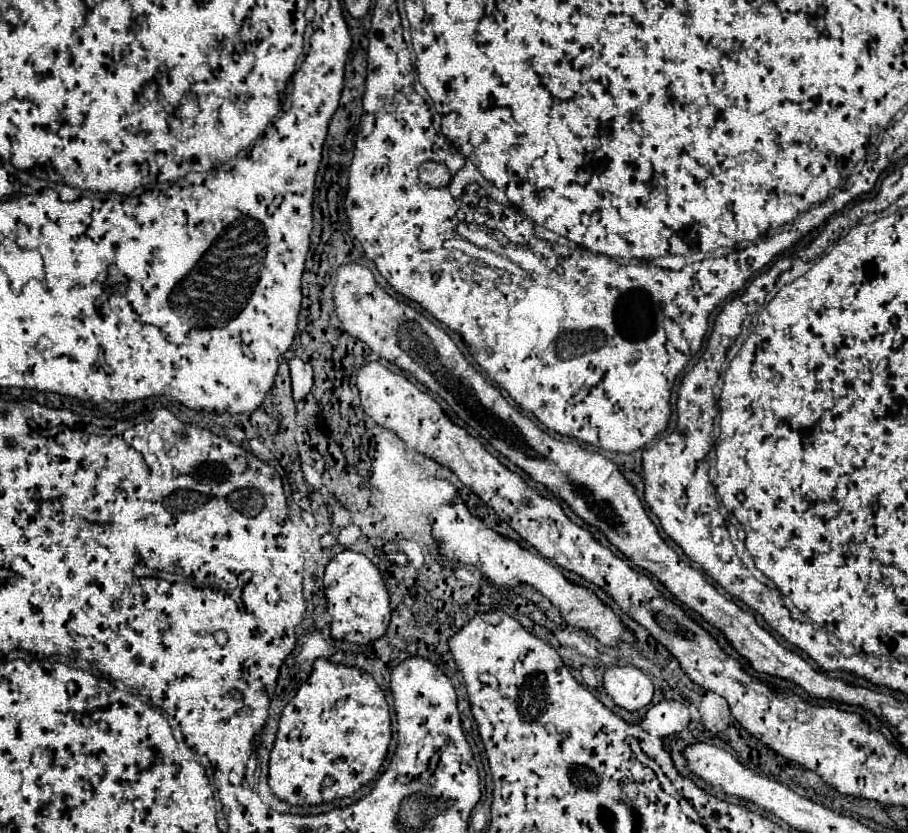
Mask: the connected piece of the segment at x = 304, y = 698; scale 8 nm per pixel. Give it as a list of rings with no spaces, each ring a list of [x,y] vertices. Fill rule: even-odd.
[[[319,658],[313,664],[309,680],[299,688],[297,696],[285,706],[277,738],[269,758],[269,788],[271,792],[289,804],[313,806],[351,796],[369,780],[373,780],[387,756],[391,742],[391,716],[383,690],[371,674],[357,668],[331,664]],[[325,778],[331,778],[331,786],[325,786]]]

